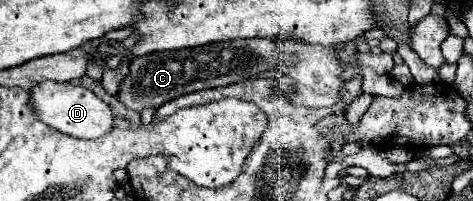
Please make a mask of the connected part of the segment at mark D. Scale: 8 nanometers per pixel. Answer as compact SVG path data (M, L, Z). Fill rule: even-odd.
M39 83L39 87L31 89L31 107L37 119L73 137L97 139L109 133L109 129L113 127L113 115L109 105L101 101L93 91L73 83Z

